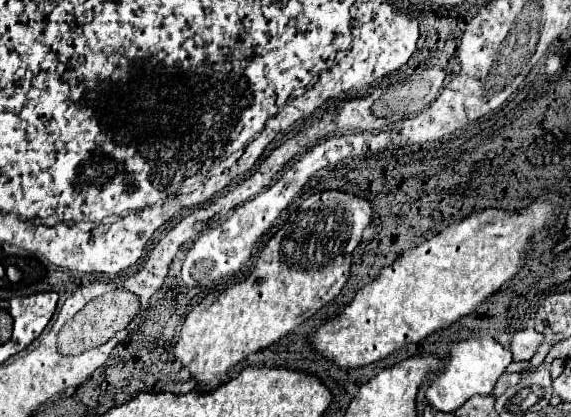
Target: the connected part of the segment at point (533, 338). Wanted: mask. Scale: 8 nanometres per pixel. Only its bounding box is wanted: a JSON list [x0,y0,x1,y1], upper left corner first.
[511,328,543,362]

